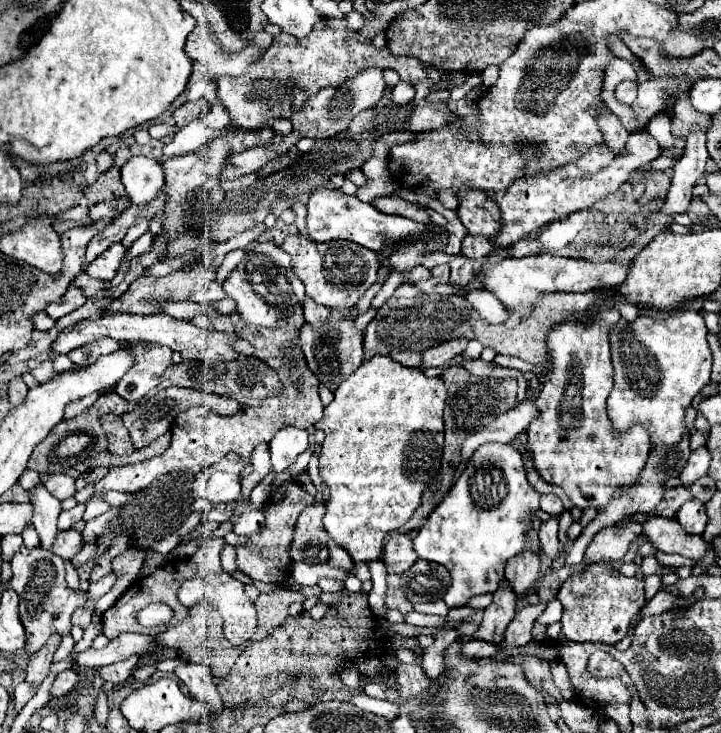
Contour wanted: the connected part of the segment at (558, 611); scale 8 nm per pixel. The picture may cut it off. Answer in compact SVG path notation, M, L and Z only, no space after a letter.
M556 603L556 609L548 609L548 611L544 611L536 621L542 623L542 625L550 625L550 623L560 621L560 617L562 617L562 605Z

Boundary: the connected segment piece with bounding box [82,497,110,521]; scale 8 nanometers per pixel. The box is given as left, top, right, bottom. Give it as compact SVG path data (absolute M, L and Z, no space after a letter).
M92 497L90 501L86 501L86 511L84 511L84 517L82 517L82 519L84 519L84 521L90 521L90 519L94 519L94 517L106 513L108 509L110 509L108 503L102 503L100 499Z

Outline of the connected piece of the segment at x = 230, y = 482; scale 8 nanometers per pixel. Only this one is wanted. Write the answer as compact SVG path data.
M216 471L202 487L196 487L194 497L204 497L212 505L234 503L240 497L240 479L238 475Z

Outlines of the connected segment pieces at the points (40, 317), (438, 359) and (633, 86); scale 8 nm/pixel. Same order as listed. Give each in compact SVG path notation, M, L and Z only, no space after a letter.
M40 311L40 313L36 313L34 317L32 317L32 323L34 323L34 327L36 329L40 329L40 331L46 331L46 329L50 329L50 327L54 327L54 319L50 319L44 311Z
M454 339L454 341L446 341L440 343L436 347L430 347L422 353L422 367L420 369L428 369L428 367L440 367L446 365L450 359L454 359L456 355L460 355L466 349L466 339Z
M620 81L616 87L616 99L626 105L632 105L632 101L636 99L636 91L638 91L636 81Z

